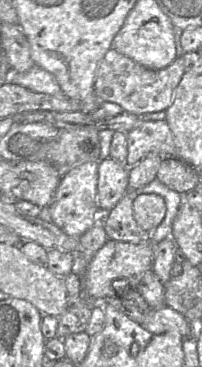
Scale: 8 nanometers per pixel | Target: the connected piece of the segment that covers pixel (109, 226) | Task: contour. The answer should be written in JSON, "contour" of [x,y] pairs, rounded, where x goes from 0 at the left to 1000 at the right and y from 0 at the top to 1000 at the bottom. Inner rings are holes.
{"contour":[[[634,520],[569,564],[515,583],[505,610],[545,654],[609,659],[748,657],[748,632],[703,624],[663,594],[668,526]]]}

